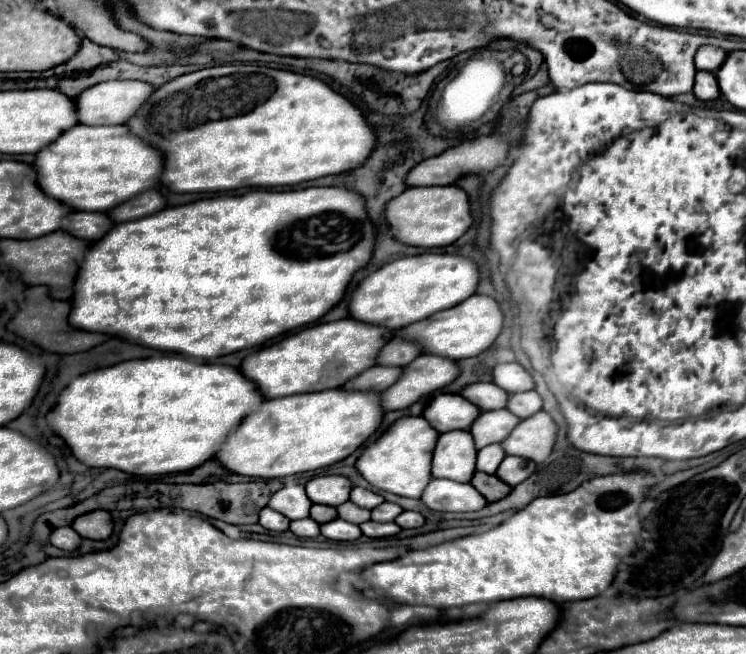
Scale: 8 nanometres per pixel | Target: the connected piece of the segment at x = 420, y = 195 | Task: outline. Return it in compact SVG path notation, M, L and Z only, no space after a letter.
M457 185L447 187L409 187L399 197L387 203L385 217L397 241L415 247L445 247L455 243L471 225L471 205L465 189Z

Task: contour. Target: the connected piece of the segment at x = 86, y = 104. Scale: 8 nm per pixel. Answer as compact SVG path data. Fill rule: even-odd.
M105 81L97 83L91 89L85 89L77 97L79 105L79 121L83 125L119 125L127 123L135 113L139 113L139 107L147 103L151 93L155 91L155 85L145 83L145 81Z

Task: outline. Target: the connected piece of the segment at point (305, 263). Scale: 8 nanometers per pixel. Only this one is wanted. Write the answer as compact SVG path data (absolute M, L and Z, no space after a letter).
M307 187L307 189L297 189L297 191L251 189L243 195L205 197L187 205L167 207L147 219L119 223L115 225L115 231L111 231L111 235L105 235L103 239L95 241L85 253L83 261L79 263L69 323L83 331L109 333L109 335L117 335L131 343L139 343L151 349L183 353L185 356L204 360L221 357L239 349L261 347L265 345L265 341L271 341L289 331L297 331L305 325L315 323L323 315L327 315L343 299L351 283L351 277L371 261L375 243L377 243L377 225L367 215L365 199L353 189L345 189L345 187Z

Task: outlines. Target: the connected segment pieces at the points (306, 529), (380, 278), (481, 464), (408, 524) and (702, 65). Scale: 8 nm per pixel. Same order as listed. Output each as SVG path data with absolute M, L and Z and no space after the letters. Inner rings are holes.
M299 519L299 521L291 521L291 531L297 537L317 537L319 535L319 523L315 523L313 519Z
M423 253L401 257L371 273L353 293L349 317L383 325L391 331L431 317L435 311L451 309L473 293L481 281L481 271L471 257L455 253Z
M491 445L491 447L483 447L483 451L477 453L477 471L485 471L485 473L495 473L501 465L501 461L505 459L505 451L501 445Z
M403 511L403 513L395 519L395 523L397 523L399 527L403 527L403 529L413 529L413 527L421 527L421 525L425 523L425 519L423 519L423 515L417 513L417 511Z
M701 47L697 51L697 55L695 55L695 67L699 71L717 73L725 59L727 59L727 53L723 49L717 49L717 47Z

